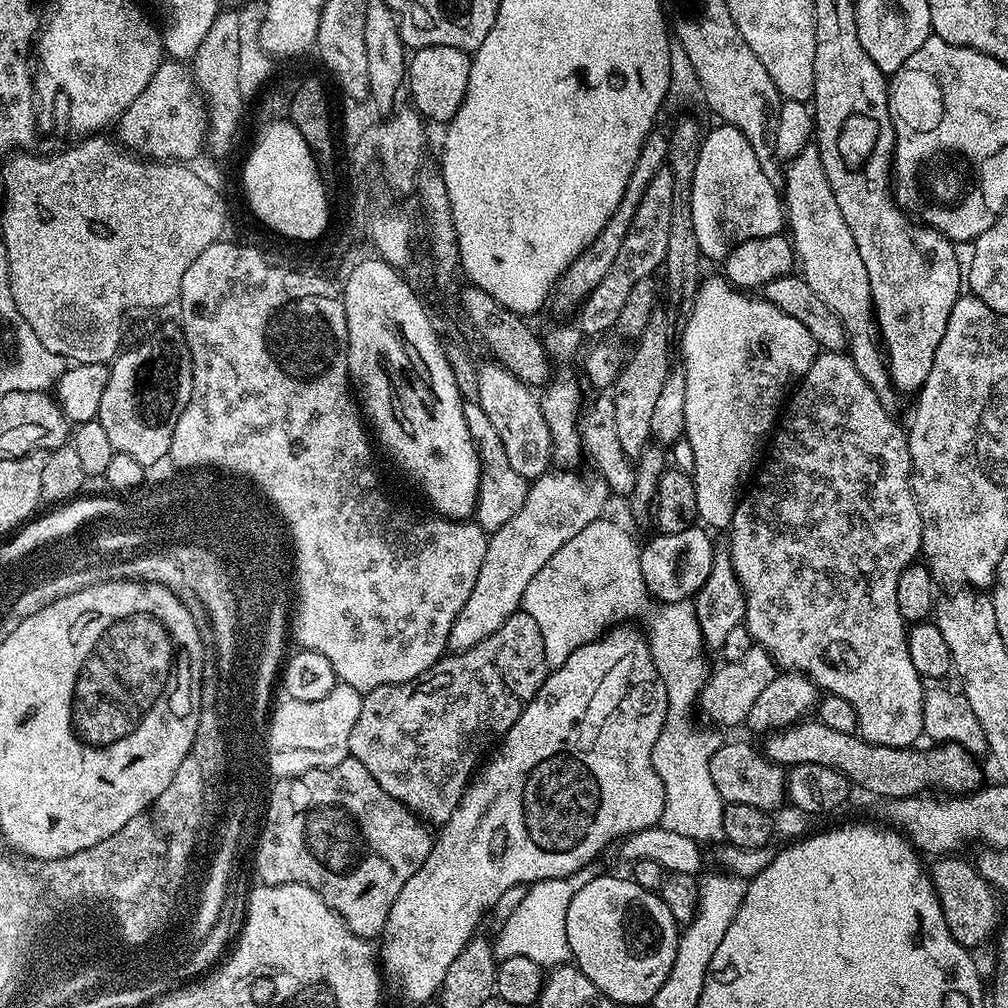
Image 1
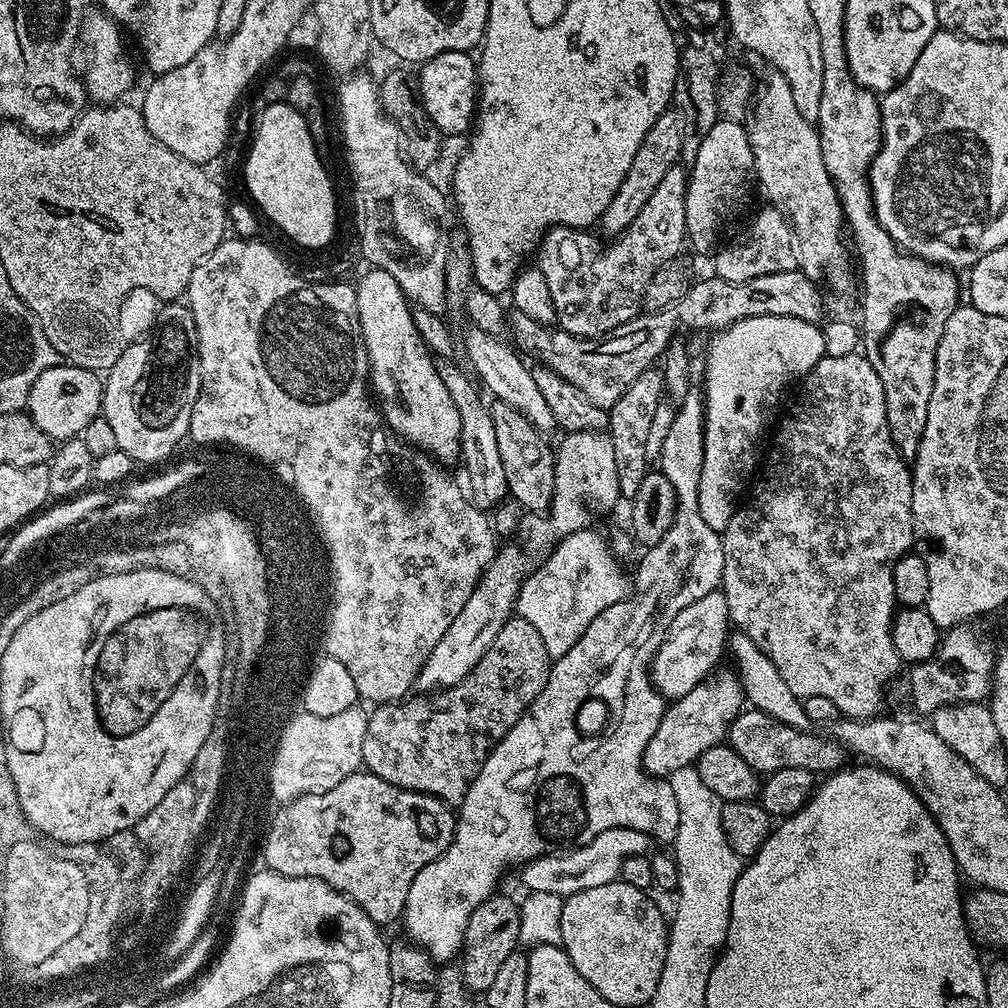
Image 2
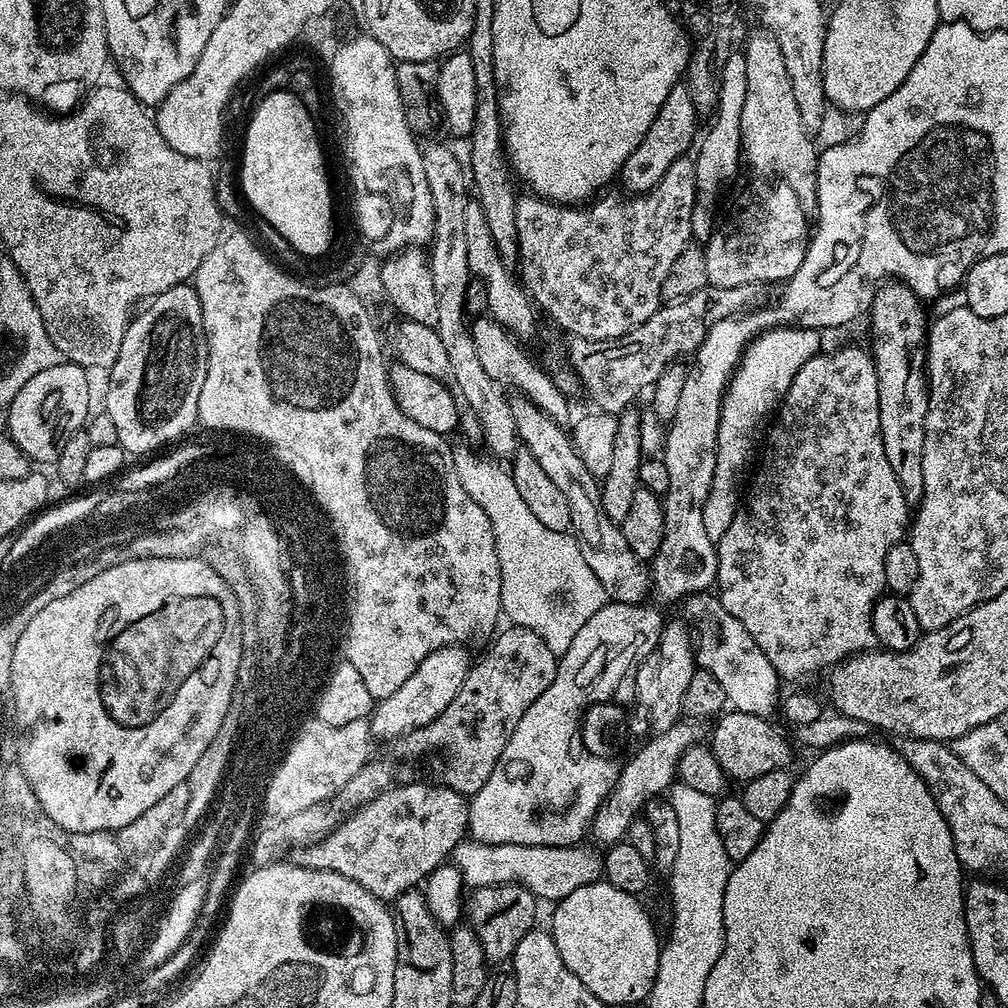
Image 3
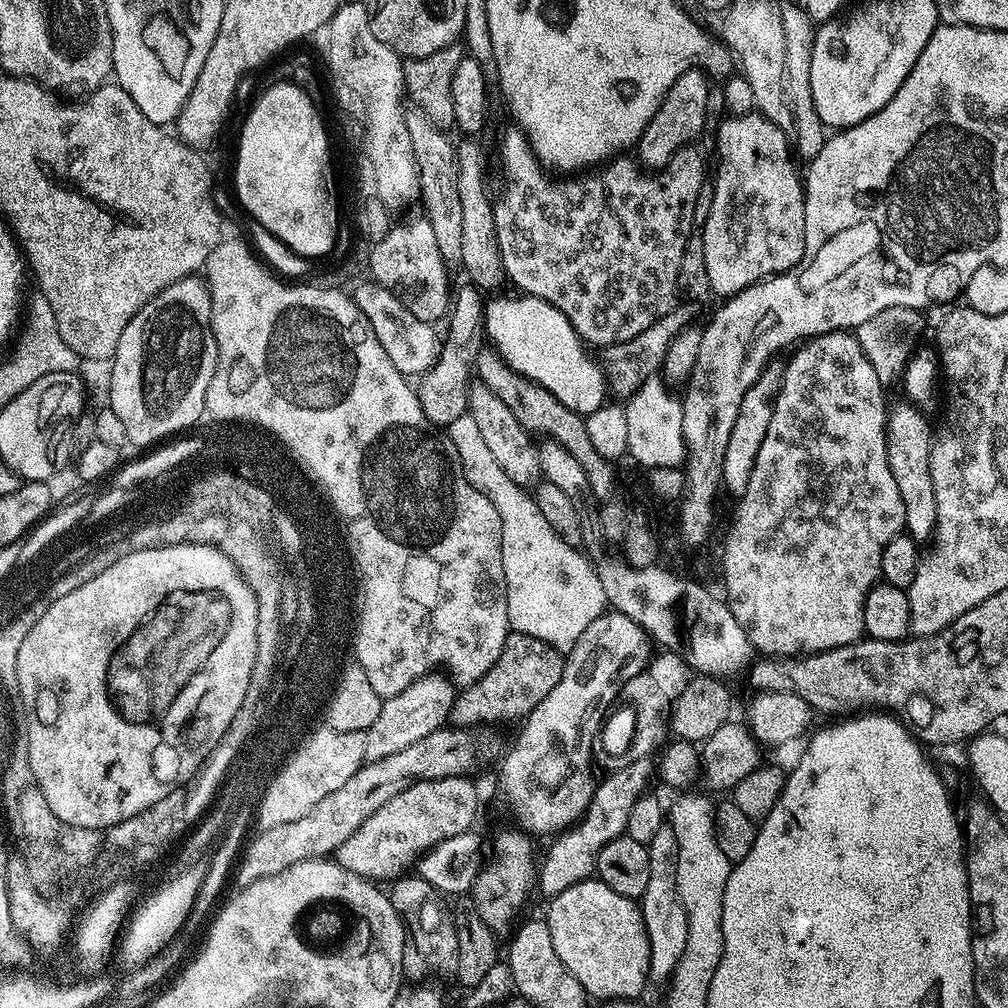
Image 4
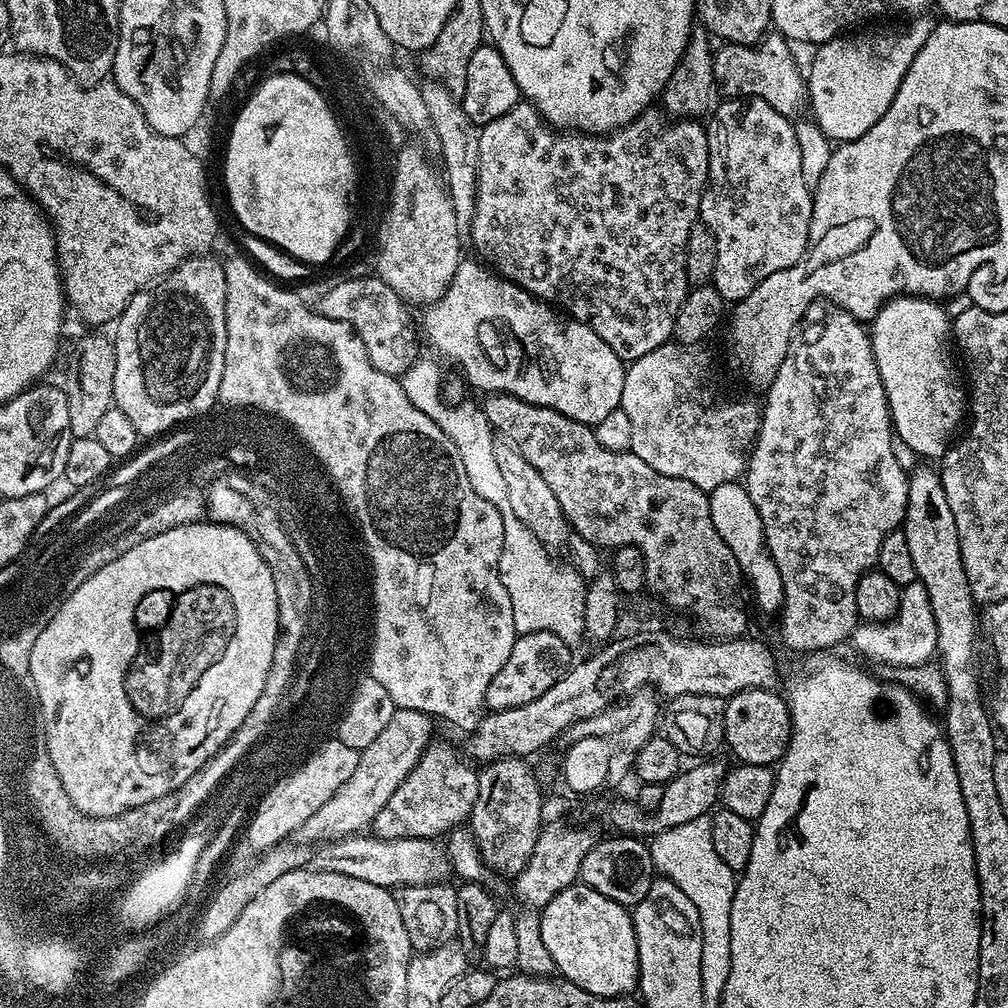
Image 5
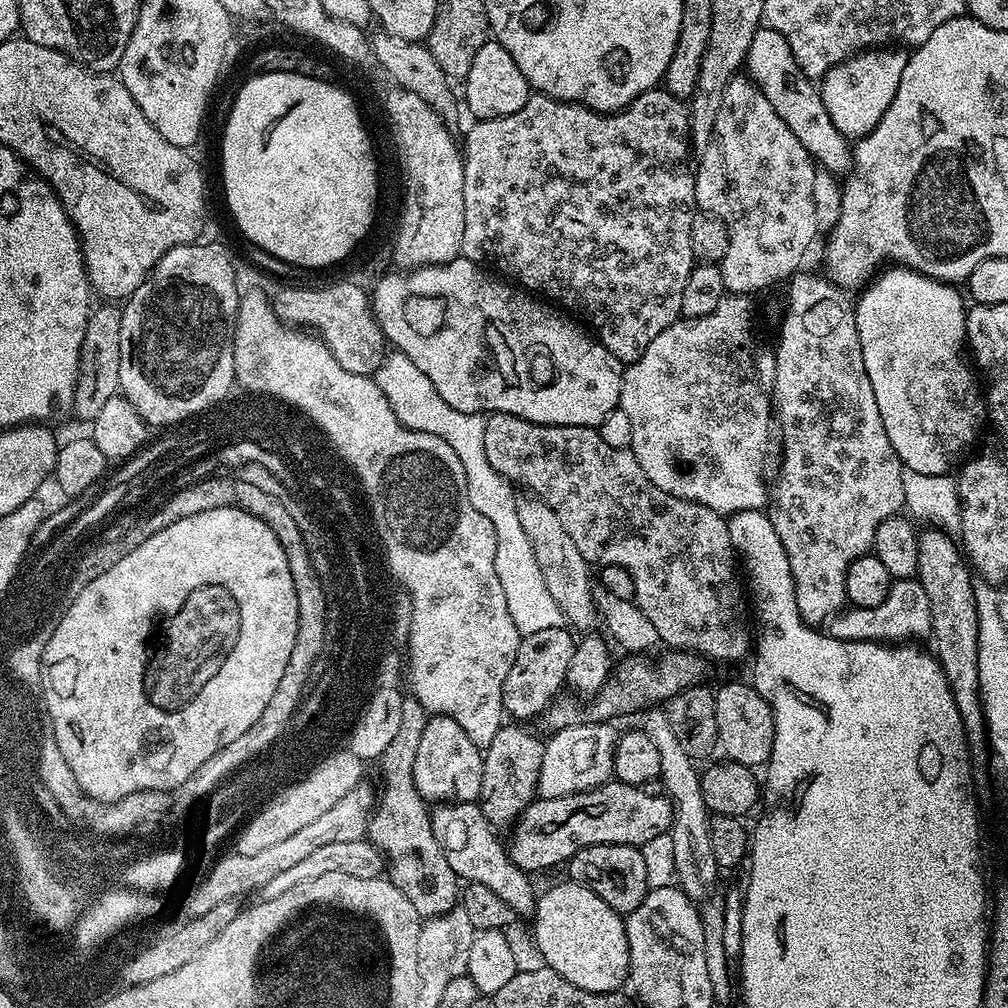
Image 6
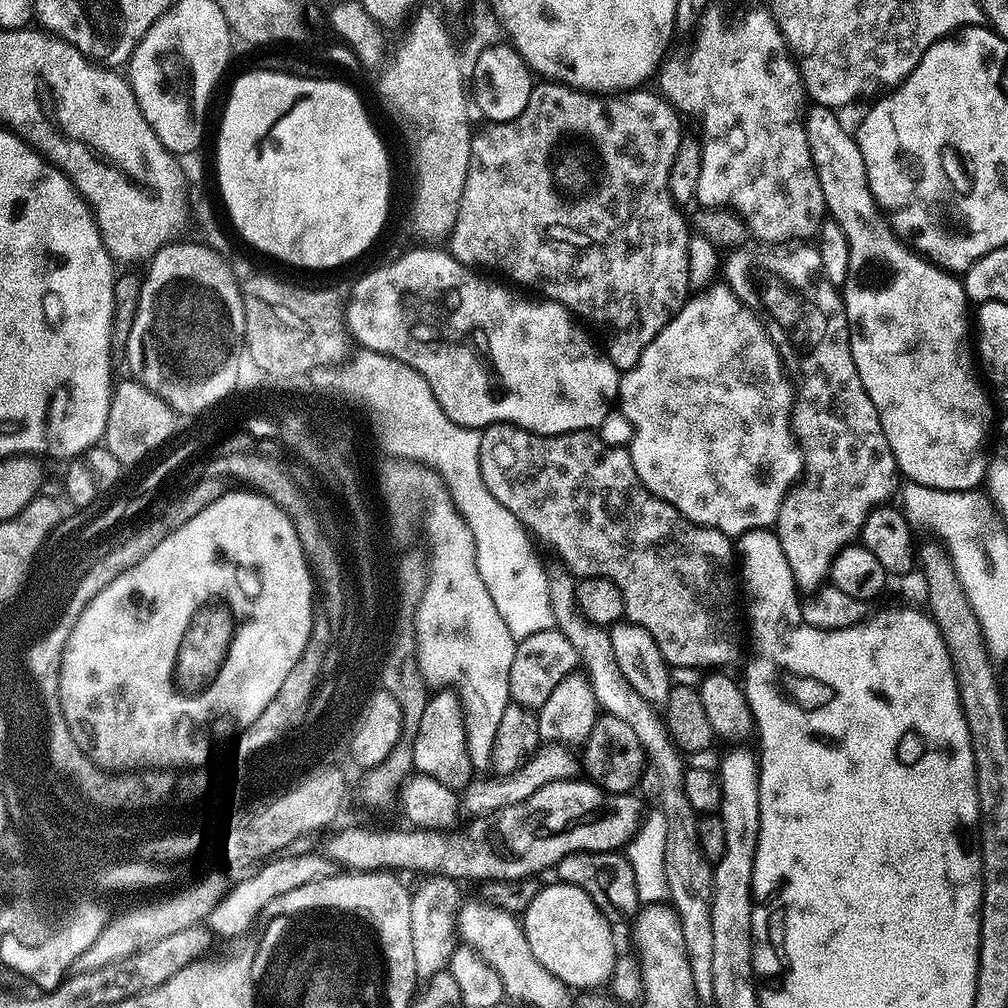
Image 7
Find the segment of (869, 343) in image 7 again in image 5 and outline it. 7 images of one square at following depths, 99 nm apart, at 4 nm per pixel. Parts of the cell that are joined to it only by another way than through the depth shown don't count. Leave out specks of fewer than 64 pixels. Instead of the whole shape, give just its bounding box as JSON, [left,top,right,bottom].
[712,30,966,462]

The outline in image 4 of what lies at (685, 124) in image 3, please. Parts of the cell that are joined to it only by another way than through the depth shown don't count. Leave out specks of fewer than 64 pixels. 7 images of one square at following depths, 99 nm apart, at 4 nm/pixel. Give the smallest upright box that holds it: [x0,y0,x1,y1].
[638,68,710,169]

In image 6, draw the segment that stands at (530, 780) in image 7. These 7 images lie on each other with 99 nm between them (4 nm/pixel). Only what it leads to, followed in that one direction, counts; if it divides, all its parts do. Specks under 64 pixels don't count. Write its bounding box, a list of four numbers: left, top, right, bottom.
[537,722,619,799]

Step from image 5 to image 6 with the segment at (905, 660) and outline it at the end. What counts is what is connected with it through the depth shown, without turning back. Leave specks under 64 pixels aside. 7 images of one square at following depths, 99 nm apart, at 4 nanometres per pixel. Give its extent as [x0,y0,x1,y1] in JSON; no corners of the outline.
[826,586,932,642]

